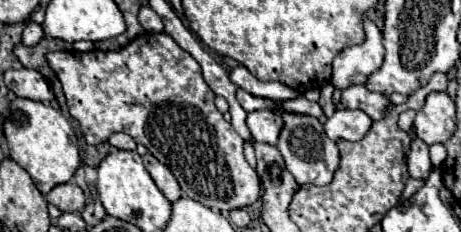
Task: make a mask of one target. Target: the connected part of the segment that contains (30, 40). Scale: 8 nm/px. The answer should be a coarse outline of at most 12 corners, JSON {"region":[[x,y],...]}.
{"region":[[29,20],[23,30],[23,44],[33,46],[43,38],[43,28]]}

